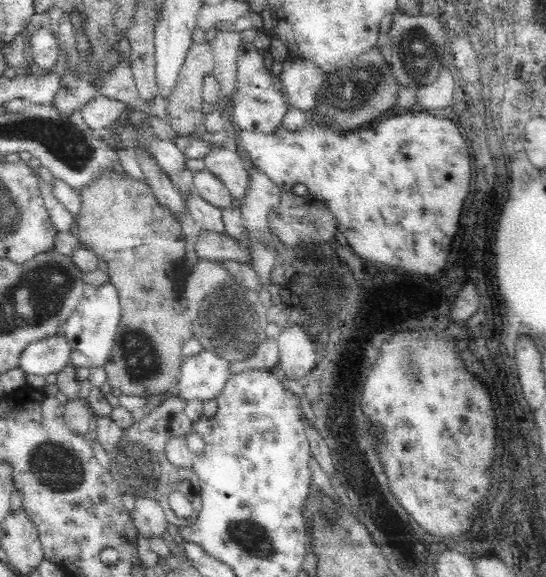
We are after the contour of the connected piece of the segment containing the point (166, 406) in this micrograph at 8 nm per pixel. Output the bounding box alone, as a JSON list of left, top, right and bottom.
[110,396,201,526]

